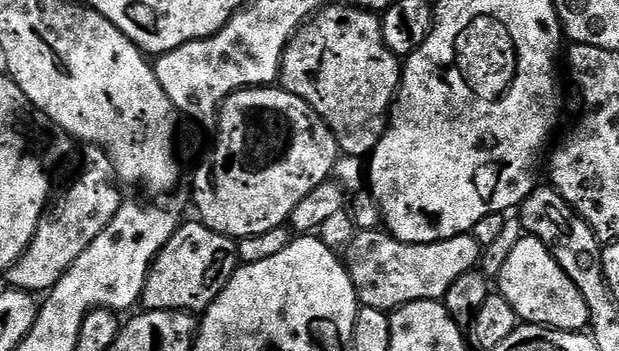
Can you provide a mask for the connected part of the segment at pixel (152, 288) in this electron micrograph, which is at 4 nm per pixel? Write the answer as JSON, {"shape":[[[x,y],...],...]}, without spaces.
{"shape":[[[181,223],[172,239],[157,254],[146,278],[142,304],[150,312],[202,314],[222,294],[238,267],[238,244],[206,225]]]}

